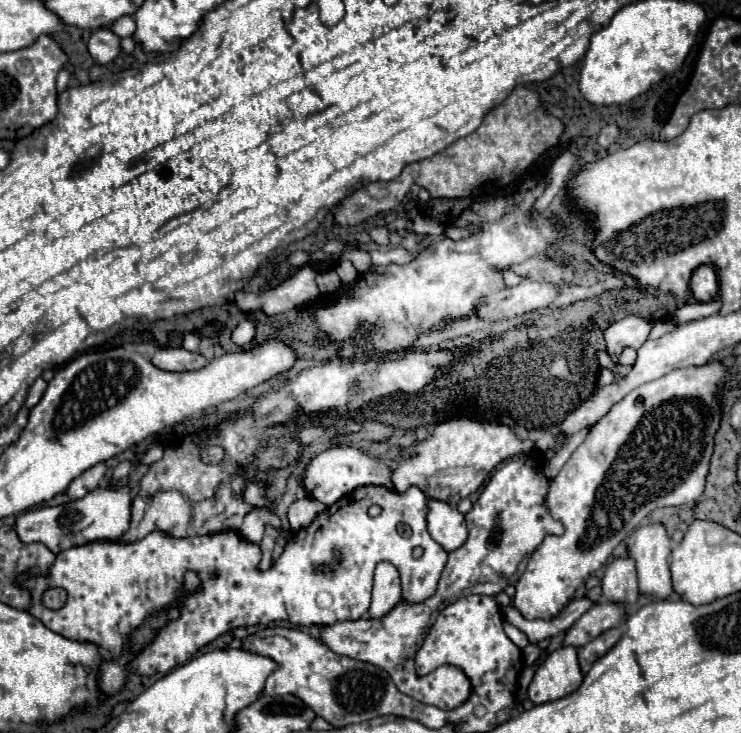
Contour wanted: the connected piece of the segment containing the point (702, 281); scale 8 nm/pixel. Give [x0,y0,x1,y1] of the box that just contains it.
[690,266,718,302]

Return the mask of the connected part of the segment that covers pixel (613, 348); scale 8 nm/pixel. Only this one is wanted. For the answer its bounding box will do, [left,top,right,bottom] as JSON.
[604,316,652,360]

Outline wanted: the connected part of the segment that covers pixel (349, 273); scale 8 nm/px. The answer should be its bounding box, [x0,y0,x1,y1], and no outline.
[336,260,356,284]

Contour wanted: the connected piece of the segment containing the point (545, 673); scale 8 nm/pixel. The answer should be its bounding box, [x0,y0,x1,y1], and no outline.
[528,646,582,704]

